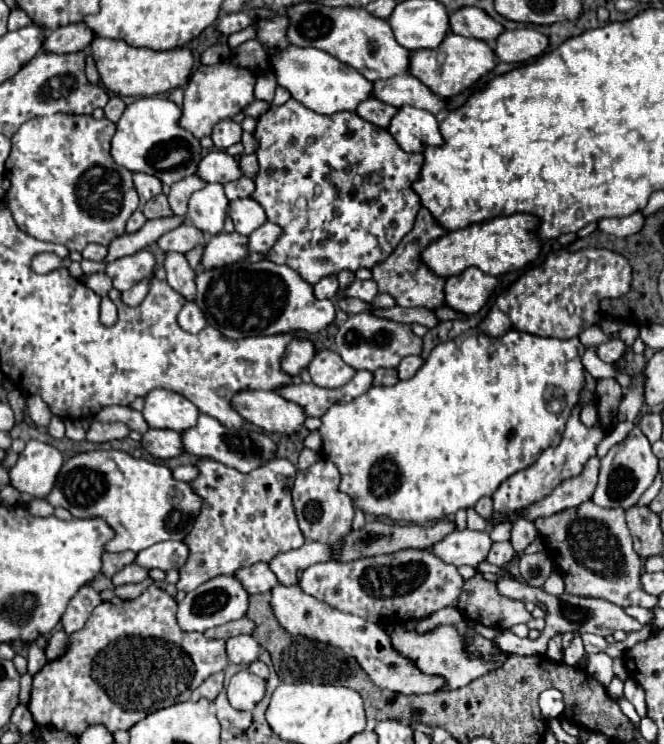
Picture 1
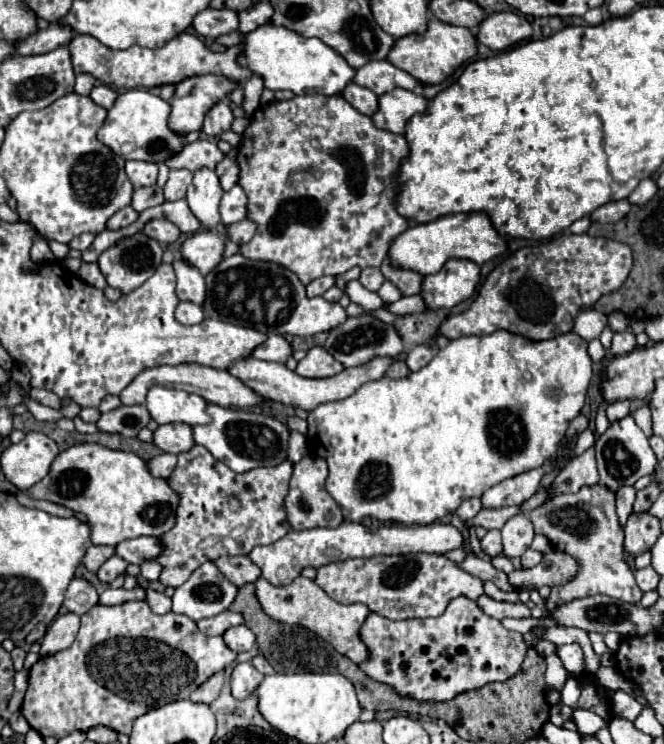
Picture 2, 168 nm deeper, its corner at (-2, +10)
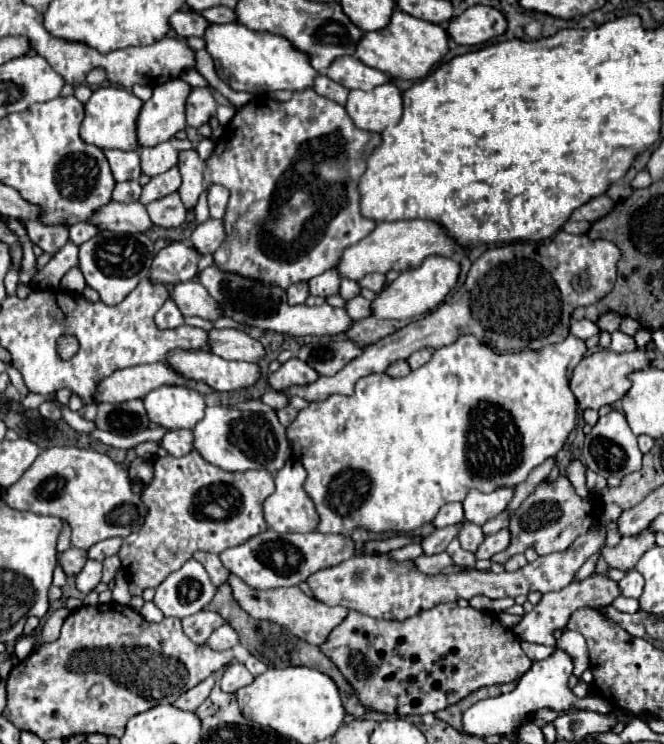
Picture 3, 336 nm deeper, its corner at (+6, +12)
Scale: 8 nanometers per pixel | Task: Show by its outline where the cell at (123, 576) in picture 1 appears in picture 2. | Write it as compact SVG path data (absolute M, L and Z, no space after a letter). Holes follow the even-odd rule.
M111 556L111 558L99 568L97 576L99 576L101 582L113 582L119 574L125 574L127 566L129 566L129 562L123 562L123 558L119 558L119 556Z

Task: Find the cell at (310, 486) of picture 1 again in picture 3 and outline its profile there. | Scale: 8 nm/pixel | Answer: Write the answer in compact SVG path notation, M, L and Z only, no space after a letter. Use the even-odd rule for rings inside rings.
M289 460L275 474L275 492L263 502L263 518L271 530L275 530L279 534L287 534L287 532L311 532L313 528L317 528L319 516L315 512L311 498L303 490L305 476L307 476L307 472L301 466L301 462L297 462L297 460Z

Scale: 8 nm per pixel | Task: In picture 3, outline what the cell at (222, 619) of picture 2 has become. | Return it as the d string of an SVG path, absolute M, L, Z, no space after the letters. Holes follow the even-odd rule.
M201 610L193 616L187 616L181 622L183 622L183 632L195 644L205 644L205 640L211 636L211 632L225 624L225 620L217 612L207 612L207 610Z

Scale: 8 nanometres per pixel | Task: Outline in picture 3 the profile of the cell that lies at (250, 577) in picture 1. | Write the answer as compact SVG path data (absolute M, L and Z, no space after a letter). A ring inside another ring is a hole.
M195 552L195 554L193 554L193 558L205 566L205 570L207 570L207 574L209 574L209 578L211 578L211 582L213 582L215 586L219 586L219 584L225 584L225 582L227 582L229 572L223 568L223 564L221 564L221 560L219 560L219 556L217 556L217 554L209 554L209 552Z

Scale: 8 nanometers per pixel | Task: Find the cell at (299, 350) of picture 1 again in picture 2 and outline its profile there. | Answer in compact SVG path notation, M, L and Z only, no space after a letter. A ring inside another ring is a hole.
M269 334L269 338L255 348L253 356L259 360L285 364L293 356L293 346L281 334Z

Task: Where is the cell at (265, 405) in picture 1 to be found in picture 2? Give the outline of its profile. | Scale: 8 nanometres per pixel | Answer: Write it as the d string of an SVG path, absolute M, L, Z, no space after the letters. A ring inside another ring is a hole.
M179 364L179 366L157 366L157 368L149 368L143 370L121 394L119 398L123 400L123 404L131 406L131 404L143 404L147 390L153 386L167 386L167 388L177 388L177 390L185 390L185 392L193 392L203 396L207 402L211 404L219 404L225 408L249 408L249 406L257 406L261 404L265 398L259 398L259 394L255 394L255 390L251 390L249 386L243 386L243 382L239 382L239 378L235 378L229 372L221 372L215 368L207 368L207 366L199 366L199 364Z

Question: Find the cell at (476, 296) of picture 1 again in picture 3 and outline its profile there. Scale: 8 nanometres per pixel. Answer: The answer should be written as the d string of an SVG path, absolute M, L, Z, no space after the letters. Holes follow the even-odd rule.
M427 256L417 268L403 270L377 298L371 300L371 316L381 320L409 320L437 308L449 290L457 284L459 264L447 256Z

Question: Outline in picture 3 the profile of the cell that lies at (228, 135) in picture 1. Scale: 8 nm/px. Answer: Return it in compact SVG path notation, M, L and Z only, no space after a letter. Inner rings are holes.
M191 88L185 108L187 108L187 124L193 128L199 128L201 124L209 122L215 116L217 102L213 100L207 88Z

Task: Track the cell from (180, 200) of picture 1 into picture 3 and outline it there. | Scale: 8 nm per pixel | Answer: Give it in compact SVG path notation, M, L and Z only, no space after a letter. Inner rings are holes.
M173 166L171 170L163 172L159 176L153 176L149 180L149 184L143 186L143 192L141 192L139 202L147 206L149 202L155 202L155 200L159 200L159 198L175 192L179 186L181 186L181 174L179 174L179 168Z

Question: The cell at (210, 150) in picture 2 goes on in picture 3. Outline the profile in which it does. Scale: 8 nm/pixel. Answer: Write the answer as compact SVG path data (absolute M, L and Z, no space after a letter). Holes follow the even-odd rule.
M171 138L163 144L153 146L153 148L141 148L139 150L141 172L149 178L163 174L165 170L169 170L177 164L179 152L189 150L189 148L193 148L193 144L189 140L177 140L177 138Z

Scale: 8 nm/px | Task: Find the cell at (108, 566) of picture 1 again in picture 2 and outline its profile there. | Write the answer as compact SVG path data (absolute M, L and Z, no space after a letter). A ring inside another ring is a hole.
M91 544L87 548L87 554L83 558L83 564L87 566L87 570L97 572L99 566L103 566L103 562L107 558L111 558L113 554L115 554L115 546L95 546L95 544Z

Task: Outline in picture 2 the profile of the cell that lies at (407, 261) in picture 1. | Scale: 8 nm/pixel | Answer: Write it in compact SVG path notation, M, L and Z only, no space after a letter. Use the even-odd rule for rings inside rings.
M385 258L383 264L381 264L381 272L383 276L393 282L403 296L413 296L413 294L419 294L419 290L423 288L423 278L419 272L413 272L413 270L403 270L403 268L395 268L391 266L391 260Z

